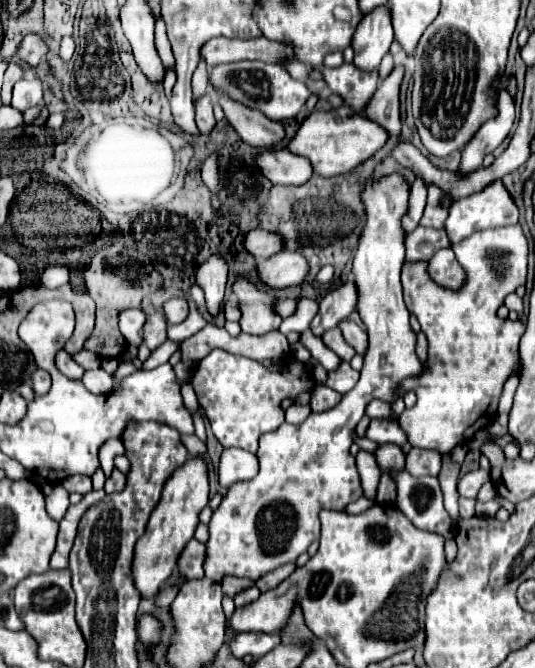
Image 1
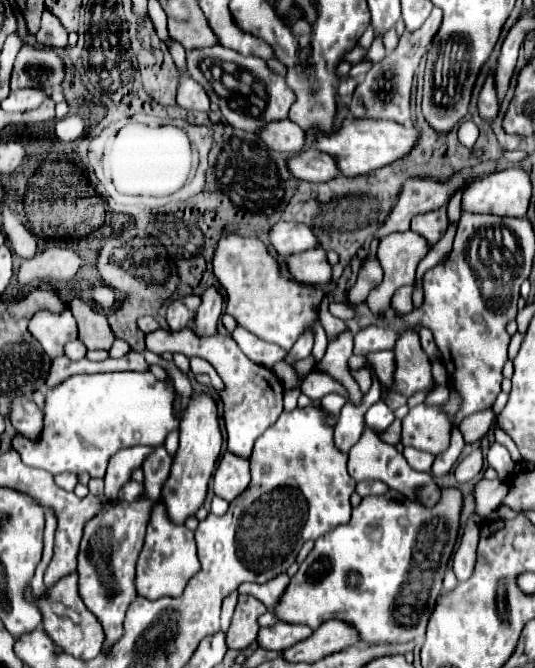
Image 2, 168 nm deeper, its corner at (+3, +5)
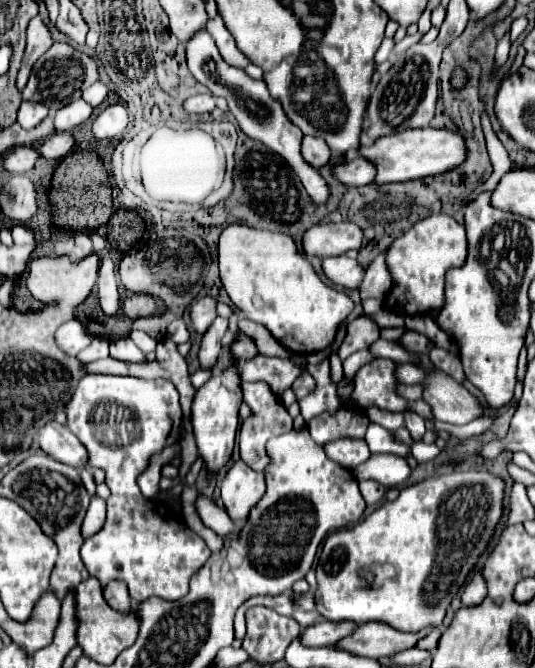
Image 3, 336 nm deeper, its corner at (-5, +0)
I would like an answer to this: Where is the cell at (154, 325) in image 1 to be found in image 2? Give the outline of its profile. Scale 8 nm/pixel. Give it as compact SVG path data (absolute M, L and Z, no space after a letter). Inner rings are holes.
M176 299L170 307L168 307L168 313L166 313L166 321L168 325L174 329L174 331L180 331L184 329L190 321L196 319L196 313L190 311L180 299Z

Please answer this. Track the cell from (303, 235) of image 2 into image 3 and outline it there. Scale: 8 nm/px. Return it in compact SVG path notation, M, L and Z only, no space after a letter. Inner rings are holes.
M352 222L316 224L302 236L302 252L306 256L342 256L348 250L358 250L362 244L362 230Z

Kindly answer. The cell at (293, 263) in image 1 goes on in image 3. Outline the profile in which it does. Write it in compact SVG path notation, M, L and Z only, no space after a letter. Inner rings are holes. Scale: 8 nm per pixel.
M348 256L324 258L322 270L324 276L340 288L358 288L364 274L364 266L360 266L356 260L350 260Z

